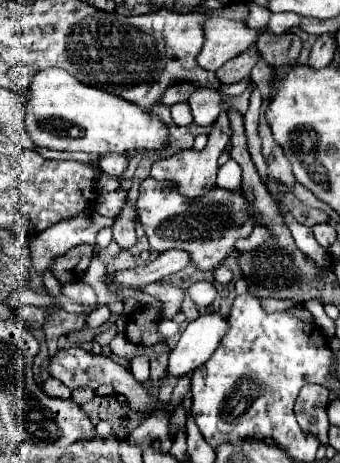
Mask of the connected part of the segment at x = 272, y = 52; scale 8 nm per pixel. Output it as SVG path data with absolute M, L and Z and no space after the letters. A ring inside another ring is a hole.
M262 32L258 42L258 52L264 56L264 60L270 66L282 66L282 64L294 64L300 48L302 48L302 40L298 34L294 32L284 32L284 34L272 34L272 32Z

